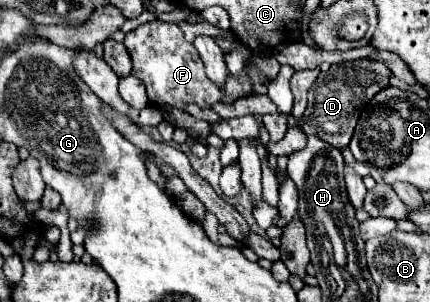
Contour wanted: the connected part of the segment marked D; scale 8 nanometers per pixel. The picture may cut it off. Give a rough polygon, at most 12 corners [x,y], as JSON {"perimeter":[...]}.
{"perimeter":[[376,60],[332,64],[308,92],[302,132],[346,148],[390,86]]}

